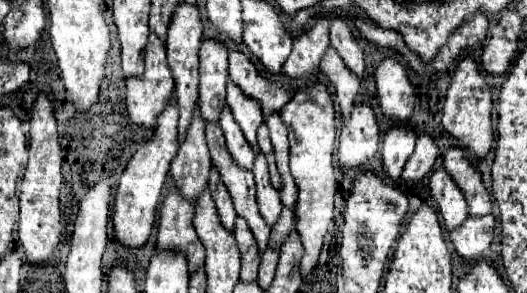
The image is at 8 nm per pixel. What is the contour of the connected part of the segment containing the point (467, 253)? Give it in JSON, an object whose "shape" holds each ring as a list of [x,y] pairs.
{"shape":[[[494,214],[468,216],[452,234],[452,244],[462,258],[482,258],[492,244]]]}

